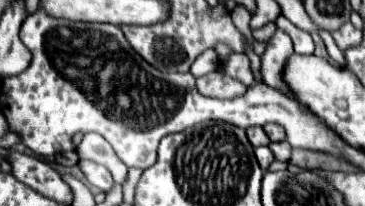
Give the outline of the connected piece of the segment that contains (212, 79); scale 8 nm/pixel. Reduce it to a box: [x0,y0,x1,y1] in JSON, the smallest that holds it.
[196,70,248,98]

